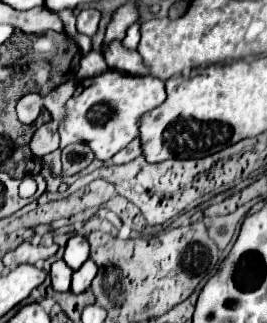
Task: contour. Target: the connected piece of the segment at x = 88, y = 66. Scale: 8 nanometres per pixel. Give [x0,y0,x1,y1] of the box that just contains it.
[76,51,107,81]

